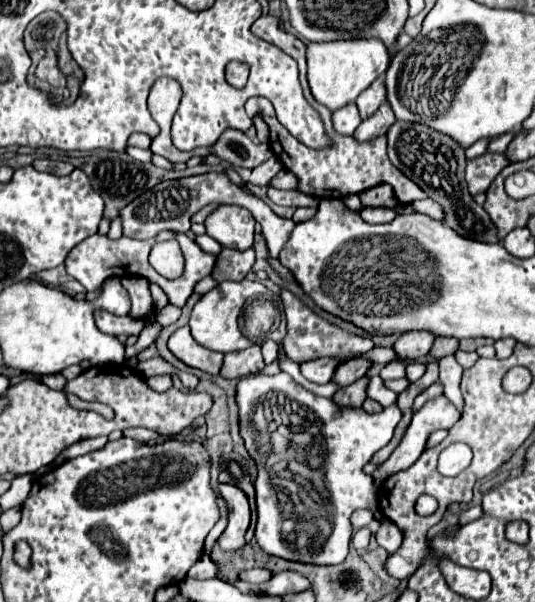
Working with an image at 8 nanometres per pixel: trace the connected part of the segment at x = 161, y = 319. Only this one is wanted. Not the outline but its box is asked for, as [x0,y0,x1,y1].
[157,305,181,327]

